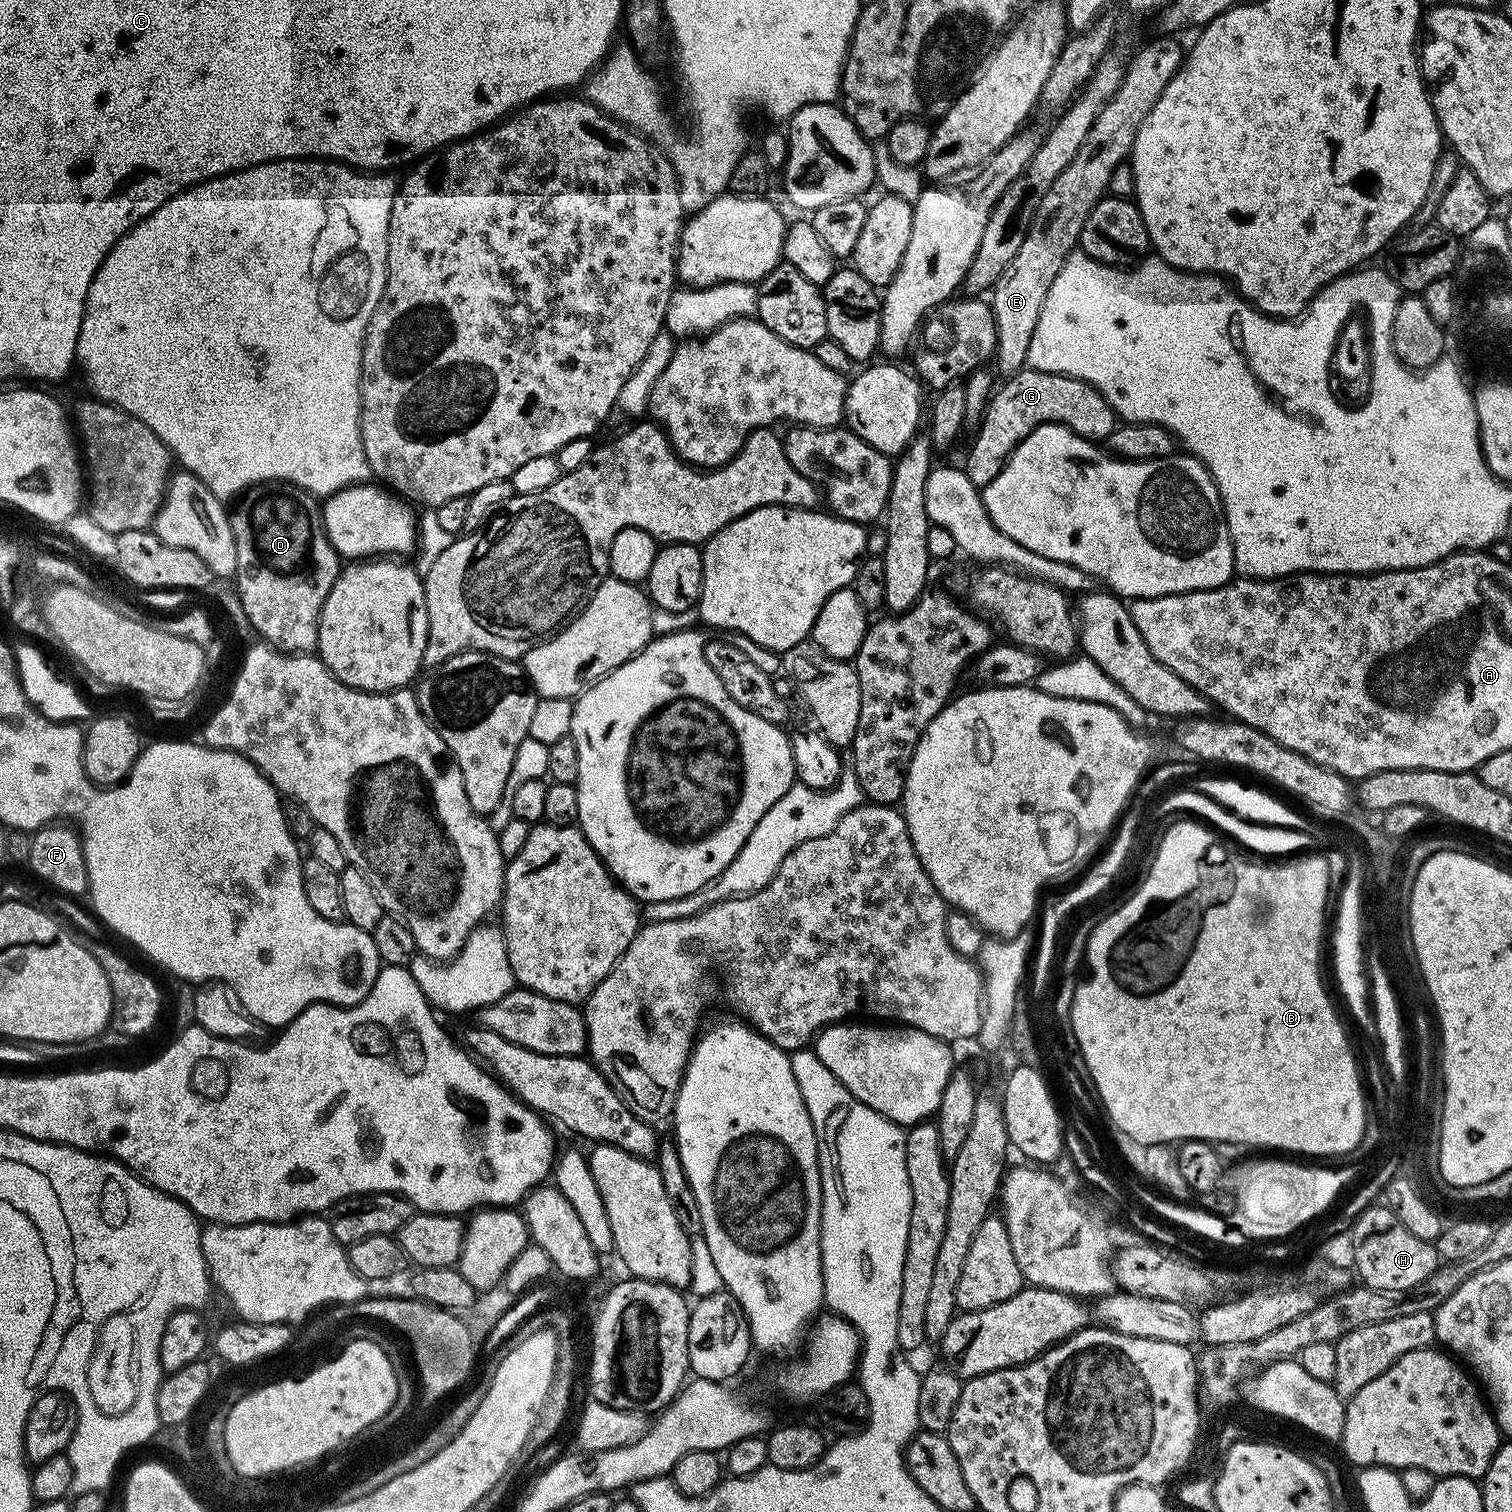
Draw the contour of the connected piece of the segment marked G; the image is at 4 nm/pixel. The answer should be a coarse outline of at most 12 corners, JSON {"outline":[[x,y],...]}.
{"outline":[[1031,366],[991,394],[962,461],[983,489],[1038,426],[1107,441],[1116,411],[1085,380]]}

